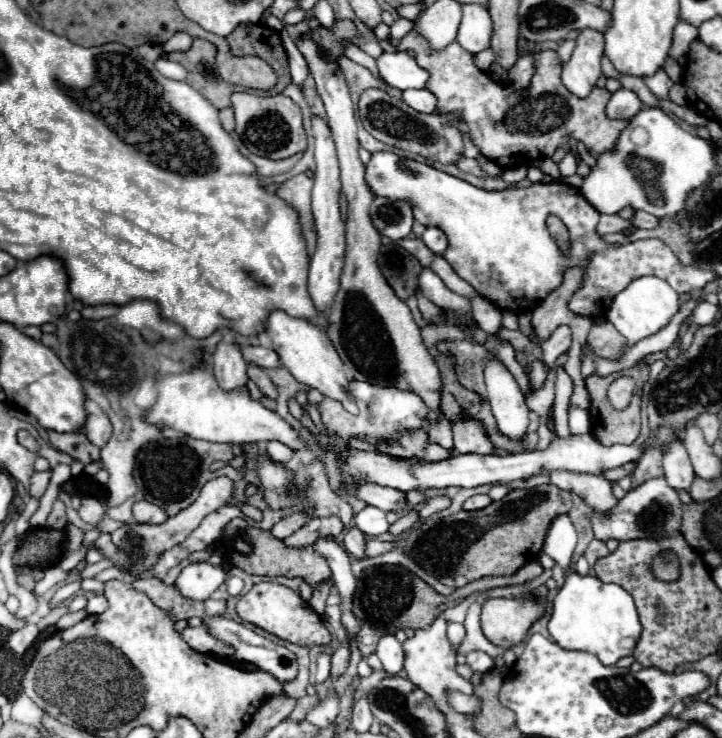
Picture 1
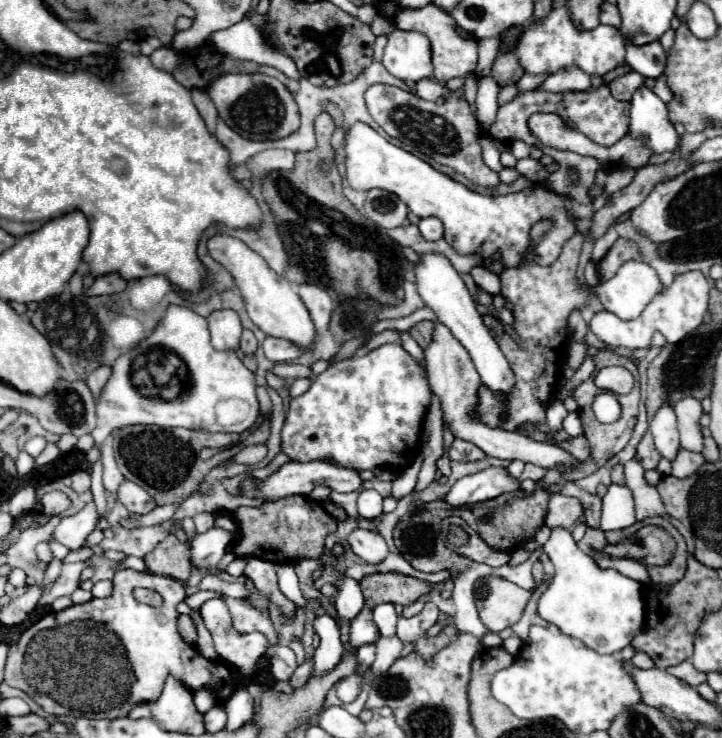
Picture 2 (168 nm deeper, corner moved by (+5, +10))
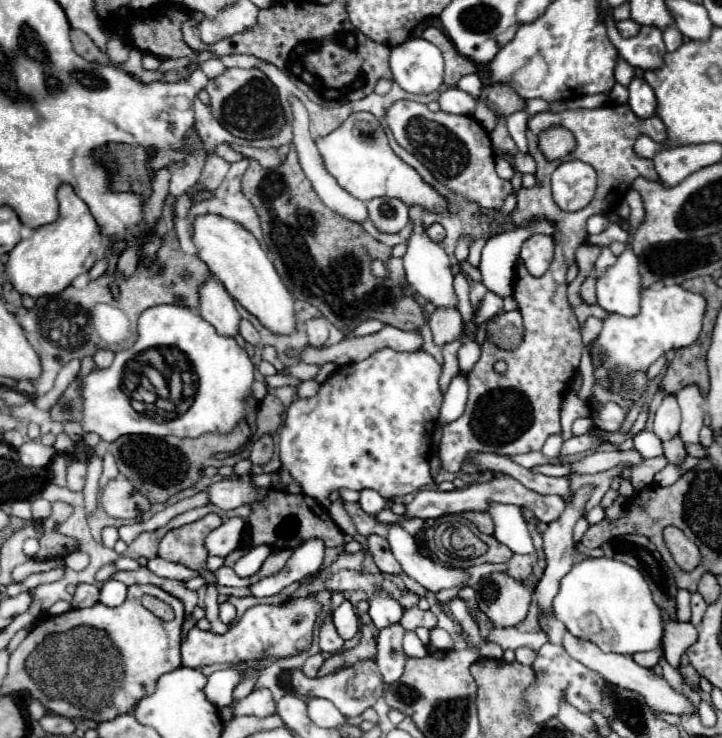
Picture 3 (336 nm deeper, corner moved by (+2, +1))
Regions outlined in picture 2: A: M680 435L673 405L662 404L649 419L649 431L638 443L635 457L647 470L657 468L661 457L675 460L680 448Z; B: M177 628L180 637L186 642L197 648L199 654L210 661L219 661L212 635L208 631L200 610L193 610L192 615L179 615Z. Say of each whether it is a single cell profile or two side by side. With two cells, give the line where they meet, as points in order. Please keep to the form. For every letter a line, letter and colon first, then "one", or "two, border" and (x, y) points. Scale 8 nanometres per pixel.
A: two, border (649, 430), (656, 451), (661, 456)
B: two, border (192, 615), (197, 634), (195, 645)

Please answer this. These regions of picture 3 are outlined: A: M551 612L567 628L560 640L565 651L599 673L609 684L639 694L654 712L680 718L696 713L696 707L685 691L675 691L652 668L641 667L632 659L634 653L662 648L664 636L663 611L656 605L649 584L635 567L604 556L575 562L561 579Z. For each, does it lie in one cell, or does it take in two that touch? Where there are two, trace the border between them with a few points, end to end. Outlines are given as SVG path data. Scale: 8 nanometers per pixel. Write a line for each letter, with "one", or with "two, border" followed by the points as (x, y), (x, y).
A: two, border (566, 632), (568, 631), (579, 638), (589, 640), (605, 652), (617, 652), (631, 656)

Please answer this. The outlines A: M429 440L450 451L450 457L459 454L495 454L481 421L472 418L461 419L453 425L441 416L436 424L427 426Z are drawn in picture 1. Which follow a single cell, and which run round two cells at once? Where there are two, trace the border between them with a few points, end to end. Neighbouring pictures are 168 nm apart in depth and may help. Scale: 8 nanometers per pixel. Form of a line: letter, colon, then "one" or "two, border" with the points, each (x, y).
A: two, border (452, 425), (453, 447), (458, 452)

